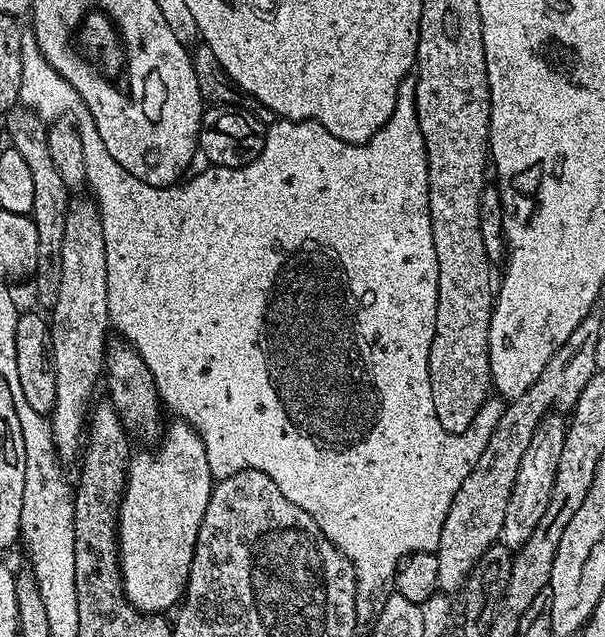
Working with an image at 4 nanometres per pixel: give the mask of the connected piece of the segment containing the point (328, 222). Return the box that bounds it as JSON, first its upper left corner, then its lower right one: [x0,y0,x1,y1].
[19,30,507,621]

